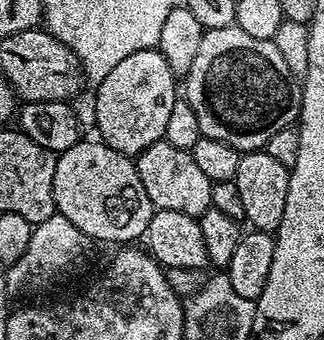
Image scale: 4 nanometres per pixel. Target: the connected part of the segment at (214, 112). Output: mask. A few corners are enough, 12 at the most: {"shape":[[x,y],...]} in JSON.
{"shape":[[205,31],[182,80],[200,135],[241,154],[300,119],[275,42]]}

